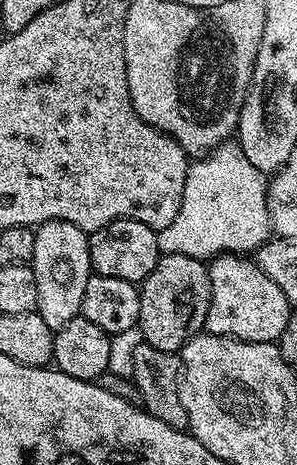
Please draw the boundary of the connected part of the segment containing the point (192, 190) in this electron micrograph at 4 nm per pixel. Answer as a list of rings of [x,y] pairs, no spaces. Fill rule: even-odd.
[[[237,141],[224,142],[209,154],[201,155],[187,165],[184,196],[180,200],[180,212],[176,212],[176,220],[172,220],[168,228],[157,231],[159,251],[162,254],[179,254],[203,260],[229,252],[245,255],[257,251],[258,247],[272,237],[267,189],[267,175],[256,168],[256,164],[248,160],[248,156],[244,156],[244,148]]]

